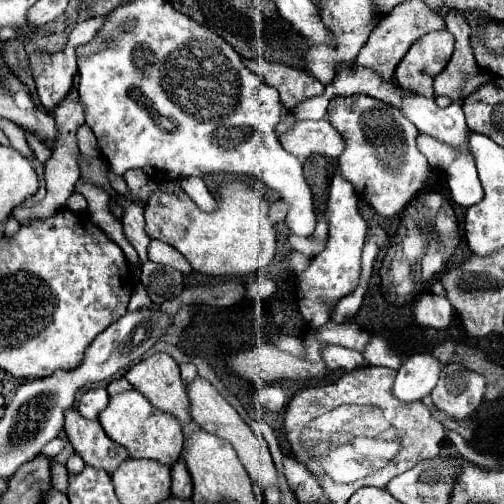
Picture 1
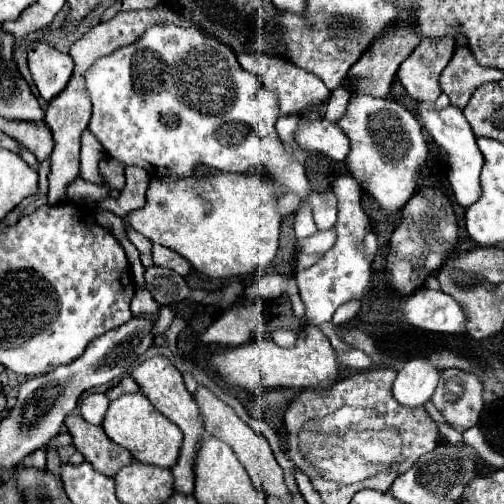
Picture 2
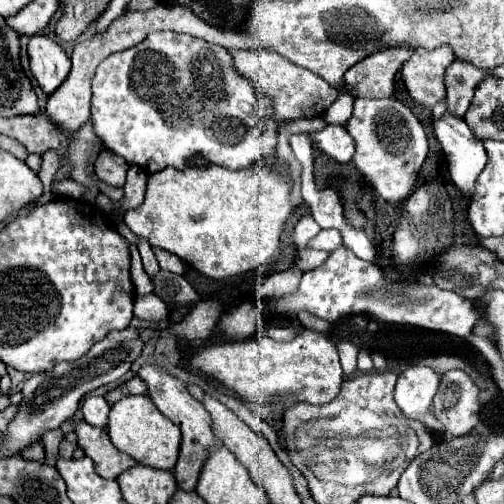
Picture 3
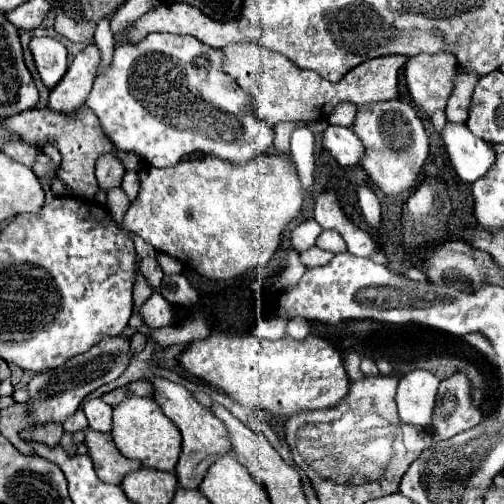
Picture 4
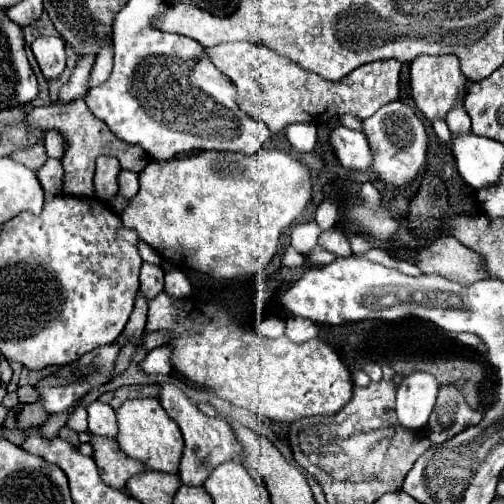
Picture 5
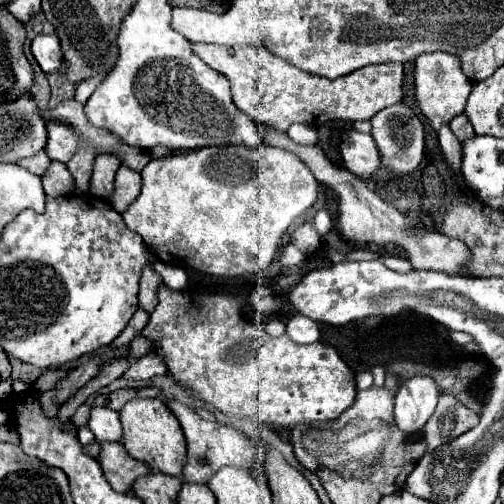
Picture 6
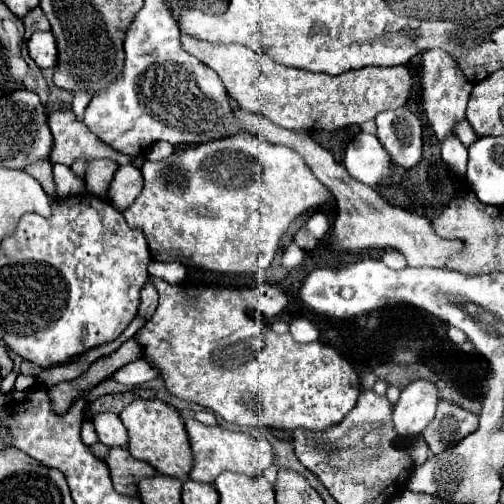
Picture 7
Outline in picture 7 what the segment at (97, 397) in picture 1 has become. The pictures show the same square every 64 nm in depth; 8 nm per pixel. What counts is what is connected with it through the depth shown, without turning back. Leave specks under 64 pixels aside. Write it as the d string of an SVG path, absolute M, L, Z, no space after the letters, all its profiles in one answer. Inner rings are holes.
M100 412L100 414L94 416L92 424L94 424L98 440L102 444L106 444L106 446L126 446L128 434L126 434L126 428L124 428L118 414Z

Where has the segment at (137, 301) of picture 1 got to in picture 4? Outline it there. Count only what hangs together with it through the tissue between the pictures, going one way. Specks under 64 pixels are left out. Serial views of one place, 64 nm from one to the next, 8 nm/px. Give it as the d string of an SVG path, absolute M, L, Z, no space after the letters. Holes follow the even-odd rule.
M154 292L140 306L138 312L140 312L144 324L150 326L150 328L160 328L160 326L170 326L172 324L172 306L158 292Z

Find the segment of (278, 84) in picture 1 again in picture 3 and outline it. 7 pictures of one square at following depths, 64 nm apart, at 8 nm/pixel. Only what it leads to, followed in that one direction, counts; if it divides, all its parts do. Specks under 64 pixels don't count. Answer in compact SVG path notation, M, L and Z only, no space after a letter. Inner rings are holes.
M258 48L258 50L230 50L234 58L234 68L254 80L256 92L262 96L272 98L274 102L274 118L278 122L284 120L296 120L296 118L312 118L312 116L324 116L328 106L336 100L338 88L332 88L328 82L324 82L320 76L316 76L310 70L304 70L284 56Z

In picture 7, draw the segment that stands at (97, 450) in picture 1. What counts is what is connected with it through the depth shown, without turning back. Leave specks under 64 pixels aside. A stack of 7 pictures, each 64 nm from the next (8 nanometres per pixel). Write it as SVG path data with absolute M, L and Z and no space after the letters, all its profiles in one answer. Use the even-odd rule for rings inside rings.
M110 448L104 462L110 470L114 490L118 494L126 494L126 496L136 496L140 478L156 474L156 470L150 464L132 458L126 448Z

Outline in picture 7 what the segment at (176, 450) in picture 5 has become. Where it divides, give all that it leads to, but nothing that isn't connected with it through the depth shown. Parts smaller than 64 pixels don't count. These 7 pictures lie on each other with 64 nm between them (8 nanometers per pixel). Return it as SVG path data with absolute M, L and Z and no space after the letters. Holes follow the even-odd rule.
M154 398L154 400L134 400L130 402L122 414L122 424L128 430L128 450L136 460L144 460L156 468L158 474L174 476L184 480L188 470L192 468L192 452L188 434L184 430L184 420L170 404Z

